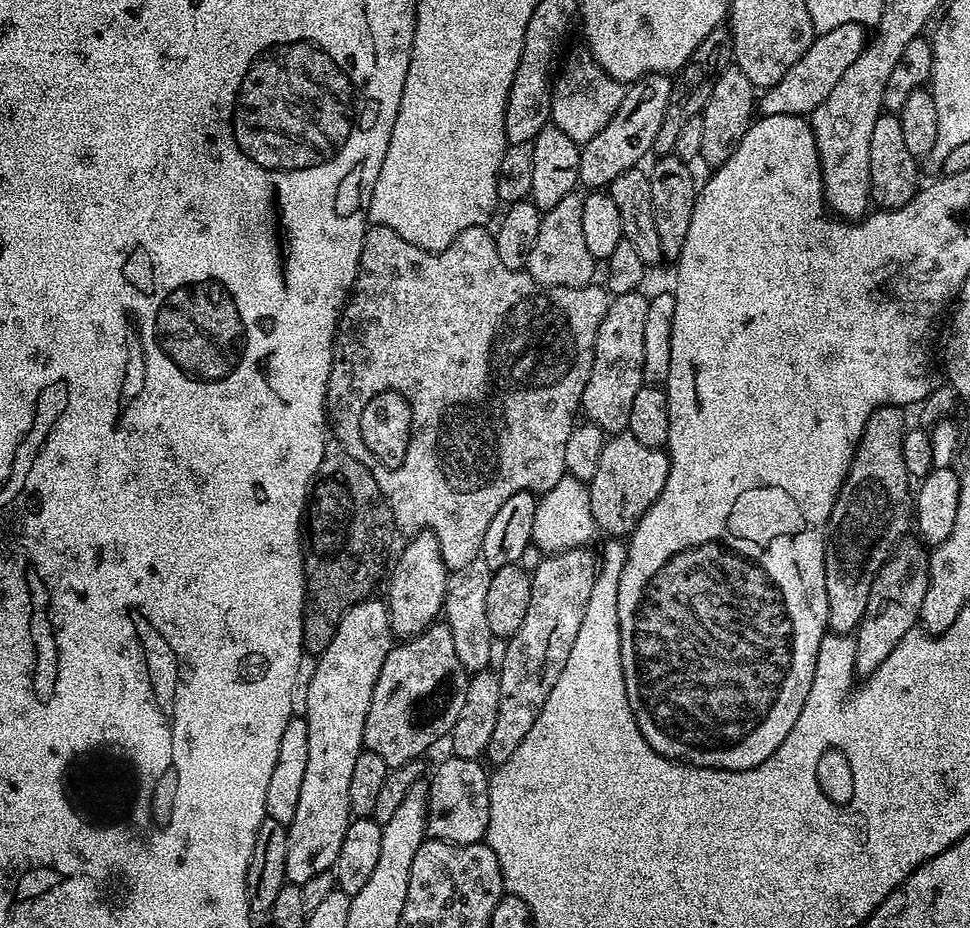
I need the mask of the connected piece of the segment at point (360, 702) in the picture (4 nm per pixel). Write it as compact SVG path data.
M376 599L363 600L342 617L330 646L326 646L326 650L318 657L310 681L306 701L310 759L306 762L306 775L302 781L302 794L298 798L294 822L287 825L286 874L287 883L290 884L305 884L318 874L333 871L338 850L342 850L342 838L350 823L350 777L354 774L354 762L358 762L358 754L364 748L364 727L366 714L370 710L370 698L374 694L378 674L386 662L386 654L394 647L388 605L383 599Z

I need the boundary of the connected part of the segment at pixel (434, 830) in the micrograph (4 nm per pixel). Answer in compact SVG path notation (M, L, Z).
M449 755L436 768L428 785L428 831L434 840L447 844L479 844L487 837L490 822L489 773L480 760Z

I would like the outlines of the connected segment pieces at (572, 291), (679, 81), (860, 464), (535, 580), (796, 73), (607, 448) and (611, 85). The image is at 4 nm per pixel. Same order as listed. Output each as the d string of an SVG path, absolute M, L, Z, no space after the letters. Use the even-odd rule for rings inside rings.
M372 224L364 233L364 245L362 246L362 254L360 255L360 269L356 275L356 282L352 285L352 290L348 298L347 304L344 305L344 311L340 314L340 321L336 323L336 337L332 343L332 365L330 366L330 378L328 379L328 394L326 397L326 412L330 417L330 432L334 435L335 443L340 444L354 458L358 458L362 462L362 466L366 466L366 470L370 470L370 474L374 474L374 482L378 482L378 486L384 495L384 503L390 506L390 510L396 512L399 517L400 524L407 528L420 528L434 534L434 538L438 538L438 550L442 562L449 570L455 570L462 566L470 566L470 562L481 559L480 551L482 550L482 542L486 538L486 529L490 526L494 514L498 514L498 510L502 510L502 502L506 502L506 498L510 498L513 494L519 492L530 492L533 494L543 494L551 490L554 486L558 486L558 482L566 474L566 438L570 438L574 421L577 419L578 413L581 411L580 399L586 390L586 382L592 373L592 363L594 362L594 346L596 345L596 335L598 334L598 326L602 326L602 318L608 309L609 293L603 287L598 286L599 283L593 282L582 286L581 288L567 288L566 286L546 286L540 284L534 277L529 276L524 270L510 270L510 266L506 266L502 262L502 258L498 258L498 246L496 245L495 235L487 227L481 226L471 228L470 230L462 230L462 234L458 234L458 238L454 238L454 242L450 242L450 246L446 246L446 250L441 252L427 252L418 246L414 246L410 242L406 242L402 238L398 238L398 234L394 234L394 230L390 230L381 224ZM372 392L396 392L400 394L398 398L402 402L406 402L408 412L410 412L410 444L408 444L408 452L402 456L402 460L368 460L368 452L366 448L358 442L358 436L354 434L354 412L360 410L362 402L366 402L366 398Z
M719 28L706 36L697 50L694 50L691 58L684 64L684 67L675 75L670 102L667 103L661 129L658 130L658 135L654 138L654 146L652 147L652 152L657 157L671 155L675 151L679 133L690 122L691 118L704 111L706 102L709 101L711 91L714 90L714 85L718 80L718 75L722 74L722 70L729 67L731 57L731 33L727 29Z
M888 404L870 414L828 519L824 546L826 600L828 626L836 634L852 634L859 628L874 578L878 578L897 544L909 535L914 520L914 492L908 489L910 477L903 460L904 412L903 407Z
M581 546L545 555L536 572L534 568L531 573L532 589L526 618L517 632L507 637L505 644L508 645L498 667L498 726L494 726L486 753L487 759L493 760L493 765L503 764L510 754L514 754L514 750L518 750L518 746L522 746L522 738L530 734L534 718L538 718L550 690L554 690L554 682L558 682L558 674L562 674L566 658L570 658L570 650L574 647L574 638L578 638L582 614L586 614L586 602L590 602L590 590L594 590L598 571L597 557L592 557L588 551L587 547Z
M847 24L846 26L834 26L834 30L821 32L812 45L778 78L774 86L763 89L758 96L758 112L760 116L803 116L807 117L819 106L838 86L838 78L846 74L846 70L854 63L854 58L860 56L864 45L869 43L870 36L863 24Z
M630 431L617 432L609 435L602 446L602 454L598 461L598 470L594 478L587 481L588 493L590 494L590 510L594 514L594 522L601 533L609 532L612 538L627 537L636 528L636 523L650 510L650 506L662 494L668 477L668 454L667 451L650 446L642 446L638 438Z
M580 46L570 52L563 57L562 67L552 85L551 123L575 144L582 146L590 142L590 138L594 138L594 134L610 122L610 118L614 118L618 106L622 106L626 88L620 81L610 78L602 66L598 66L587 47Z

